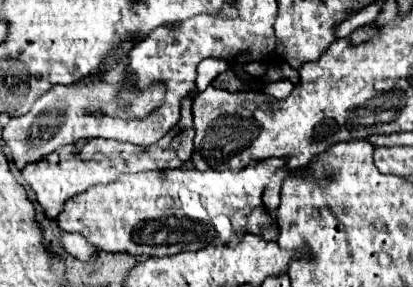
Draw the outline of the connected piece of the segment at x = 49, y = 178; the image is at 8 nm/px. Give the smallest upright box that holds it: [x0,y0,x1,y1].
[23,94,195,218]

